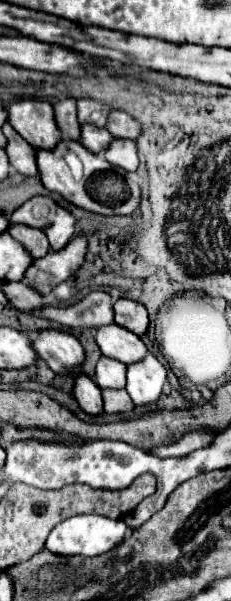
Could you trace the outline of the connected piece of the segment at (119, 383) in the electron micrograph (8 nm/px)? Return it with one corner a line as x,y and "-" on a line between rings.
101,356
101,360
97,362
97,386
103,390
105,388
121,390
125,388
125,372
127,372
125,364

